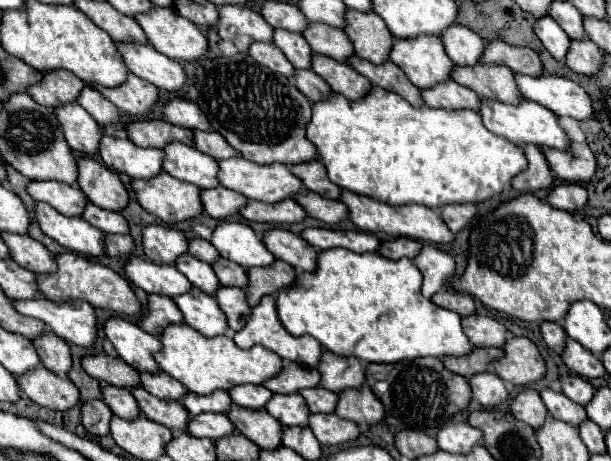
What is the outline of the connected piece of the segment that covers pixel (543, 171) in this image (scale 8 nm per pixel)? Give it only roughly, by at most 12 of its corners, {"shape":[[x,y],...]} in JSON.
{"shape":[[528,146],[528,170],[512,180],[518,192],[550,190],[550,166],[536,146]]}

